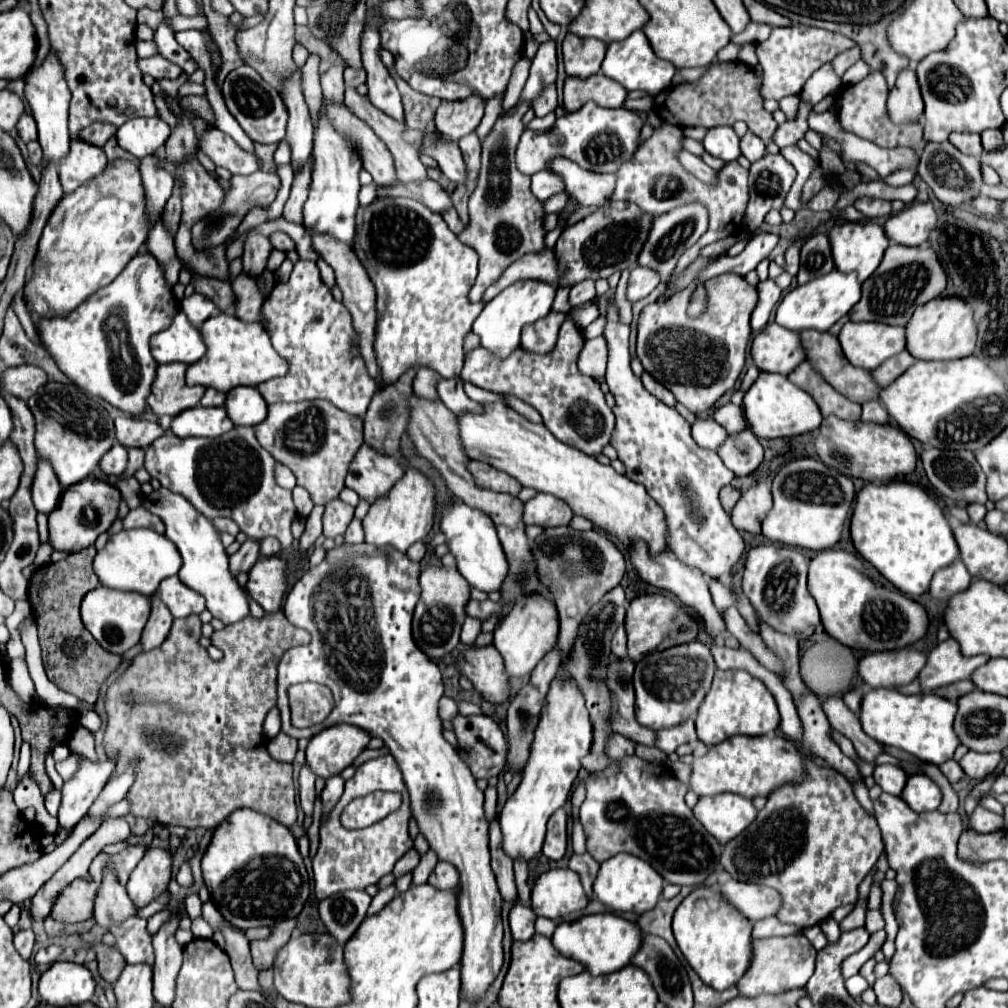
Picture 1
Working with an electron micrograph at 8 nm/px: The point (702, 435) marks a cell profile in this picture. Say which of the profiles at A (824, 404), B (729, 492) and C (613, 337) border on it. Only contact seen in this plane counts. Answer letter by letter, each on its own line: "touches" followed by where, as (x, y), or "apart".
A: apart
B: apart
C: touches (698, 443)

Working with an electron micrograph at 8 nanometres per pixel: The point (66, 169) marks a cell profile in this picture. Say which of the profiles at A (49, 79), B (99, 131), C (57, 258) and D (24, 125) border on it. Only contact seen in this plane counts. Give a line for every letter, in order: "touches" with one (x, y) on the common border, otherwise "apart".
A: touches (68, 150)
B: touches (88, 142)
C: touches (87, 180)
D: apart

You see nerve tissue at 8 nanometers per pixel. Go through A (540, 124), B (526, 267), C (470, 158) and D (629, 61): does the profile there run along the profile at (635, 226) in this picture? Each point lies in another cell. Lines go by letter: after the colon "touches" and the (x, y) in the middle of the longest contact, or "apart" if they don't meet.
A: apart
B: touches (560, 265)
C: apart
D: apart

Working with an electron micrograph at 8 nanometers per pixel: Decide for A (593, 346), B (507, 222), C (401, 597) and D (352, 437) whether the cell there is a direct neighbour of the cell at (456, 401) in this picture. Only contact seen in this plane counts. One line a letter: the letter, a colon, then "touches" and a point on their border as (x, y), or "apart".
A: apart
B: apart
C: apart
D: apart

